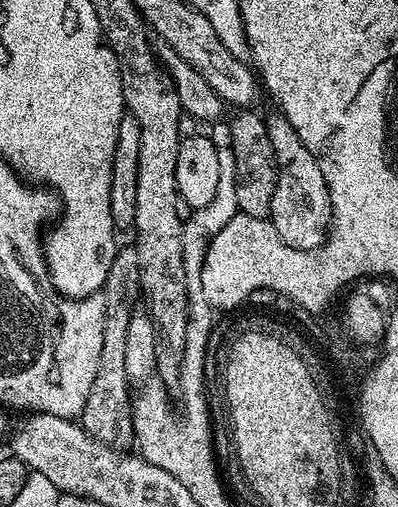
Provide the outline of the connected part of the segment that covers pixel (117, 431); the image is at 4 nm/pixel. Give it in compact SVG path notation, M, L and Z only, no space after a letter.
M128 245L125 251L117 250L111 259L108 276L105 279L103 276L102 279L102 294L106 305L102 357L98 361L98 373L94 375L94 385L90 387L90 397L86 397L86 405L78 417L78 422L91 439L124 453L133 446L136 433L132 424L134 395L128 392L130 380L126 373L126 325L130 325L130 317L139 304L136 302L141 302L142 288L140 262L135 246Z

